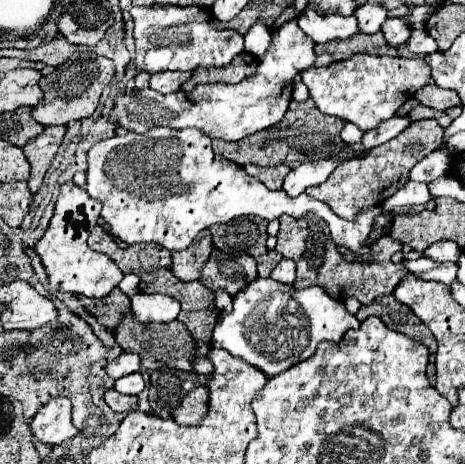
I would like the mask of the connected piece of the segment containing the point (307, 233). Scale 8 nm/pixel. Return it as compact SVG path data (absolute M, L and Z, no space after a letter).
M283 215L281 219L281 229L279 229L279 241L275 251L281 253L283 257L289 257L297 263L297 279L293 283L295 289L305 289L311 285L323 287L331 297L345 301L347 297L355 297L361 305L369 305L377 297L391 295L393 289L399 285L399 281L409 273L403 263L393 263L391 255L395 251L401 251L401 243L395 241L389 235L383 235L381 239L375 241L375 249L383 251L383 263L349 263L341 257L337 245L333 243L329 235L329 227L323 219L319 217L305 217L305 219L293 219L289 215Z

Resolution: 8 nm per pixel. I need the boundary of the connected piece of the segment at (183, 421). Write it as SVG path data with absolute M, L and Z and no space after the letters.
M199 387L199 389L193 389L183 399L181 407L173 413L173 419L179 425L197 425L197 421L207 415L207 409L209 409L209 389Z

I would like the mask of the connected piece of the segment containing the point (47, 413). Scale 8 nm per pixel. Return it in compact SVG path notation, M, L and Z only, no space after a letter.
M55 397L51 399L33 419L31 433L47 445L59 445L65 439L77 435L77 429L71 423L71 399Z

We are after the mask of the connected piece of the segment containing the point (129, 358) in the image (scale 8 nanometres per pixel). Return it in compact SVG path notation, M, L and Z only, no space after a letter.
M121 353L117 359L107 363L107 375L111 379L119 379L123 375L129 375L129 373L135 373L141 369L143 367L141 367L139 355L135 355L135 353Z

